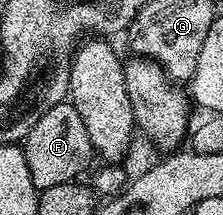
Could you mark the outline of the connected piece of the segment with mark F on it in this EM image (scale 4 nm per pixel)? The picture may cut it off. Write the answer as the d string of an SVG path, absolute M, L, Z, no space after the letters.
M69 101L52 106L35 123L30 134L22 142L24 157L30 167L31 181L37 191L50 189L51 186L71 183L82 173L90 160L94 158L90 136L83 125L81 115Z

